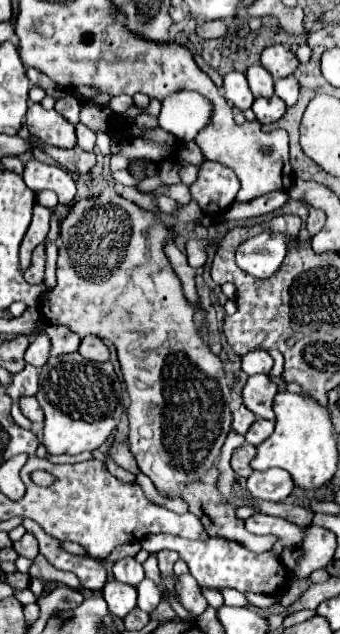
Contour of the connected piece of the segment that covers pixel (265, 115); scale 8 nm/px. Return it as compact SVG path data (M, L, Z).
M278 96L256 98L252 104L252 110L254 110L260 124L272 124L282 118L282 114L286 112L286 104Z

